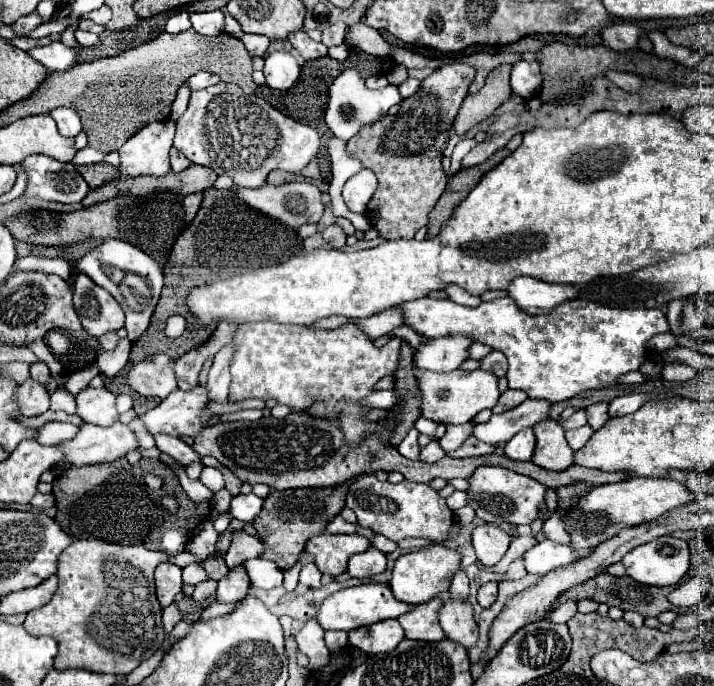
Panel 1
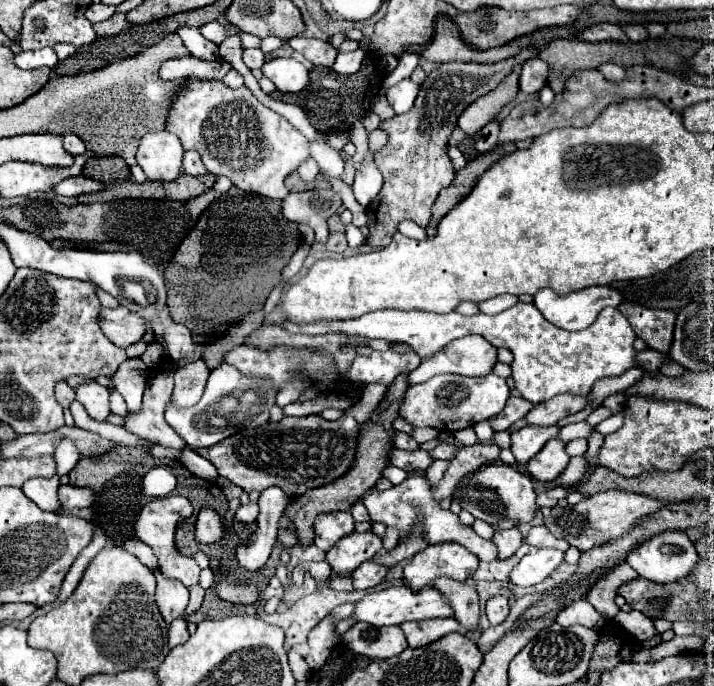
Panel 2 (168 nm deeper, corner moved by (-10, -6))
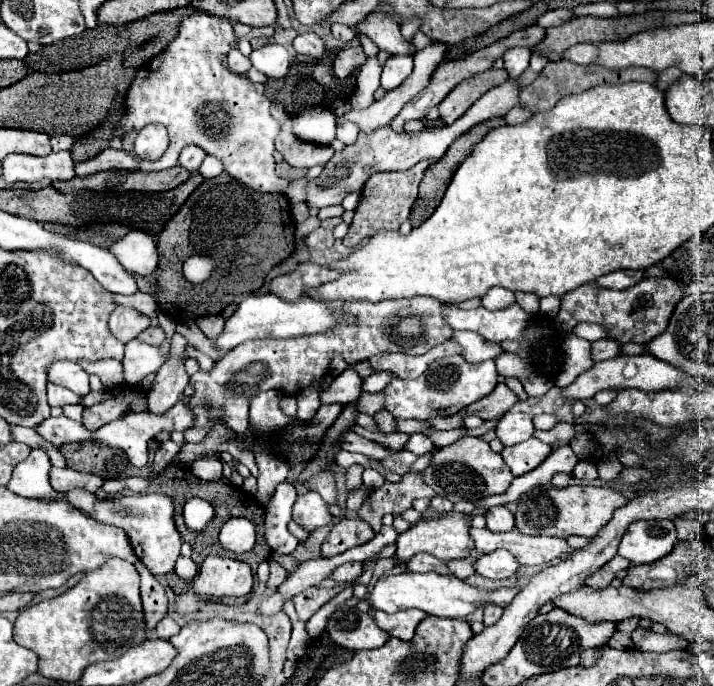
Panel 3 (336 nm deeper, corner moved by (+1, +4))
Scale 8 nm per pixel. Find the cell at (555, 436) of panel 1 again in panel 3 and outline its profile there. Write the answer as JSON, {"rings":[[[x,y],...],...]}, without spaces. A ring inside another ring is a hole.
{"rings":[[[532,436],[532,438],[528,438],[516,446],[504,448],[502,458],[510,466],[514,476],[522,476],[522,474],[530,472],[532,468],[540,466],[548,458],[550,452],[552,452],[550,444]]]}

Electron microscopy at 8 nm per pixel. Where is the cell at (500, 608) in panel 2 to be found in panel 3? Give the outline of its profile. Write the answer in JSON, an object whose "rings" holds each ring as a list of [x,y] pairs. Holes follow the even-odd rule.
{"rings":[[[486,604],[484,606],[484,624],[492,626],[498,618],[502,616],[502,608],[498,608],[496,604]]]}

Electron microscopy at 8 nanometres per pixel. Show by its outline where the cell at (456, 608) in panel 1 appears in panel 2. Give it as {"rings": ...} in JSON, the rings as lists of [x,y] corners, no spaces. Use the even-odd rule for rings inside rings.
{"rings":[[[439,576],[433,582],[441,592],[445,592],[451,608],[455,610],[455,620],[463,626],[479,624],[479,598],[469,582],[457,582],[447,576]]]}

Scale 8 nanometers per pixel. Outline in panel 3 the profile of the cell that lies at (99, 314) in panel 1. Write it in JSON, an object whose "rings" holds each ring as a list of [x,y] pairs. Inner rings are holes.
{"rings":[[[116,304],[116,310],[108,318],[110,332],[124,344],[130,342],[132,338],[136,338],[148,326],[150,326],[150,318],[148,316],[144,316],[136,308],[122,306],[122,304]]]}

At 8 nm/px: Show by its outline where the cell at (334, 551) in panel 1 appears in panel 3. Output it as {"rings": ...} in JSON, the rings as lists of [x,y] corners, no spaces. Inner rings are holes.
{"rings":[[[342,518],[332,528],[328,538],[322,542],[322,556],[336,556],[372,538],[374,538],[374,530],[368,526],[368,522],[360,518]]]}

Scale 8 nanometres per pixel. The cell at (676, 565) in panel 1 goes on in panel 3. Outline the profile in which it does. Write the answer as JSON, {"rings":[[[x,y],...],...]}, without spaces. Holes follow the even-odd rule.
{"rings":[[[672,520],[632,522],[620,542],[618,554],[632,564],[652,564],[672,552],[676,528]]]}

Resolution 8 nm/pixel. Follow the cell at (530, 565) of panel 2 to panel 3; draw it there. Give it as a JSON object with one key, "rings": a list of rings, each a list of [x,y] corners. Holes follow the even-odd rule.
{"rings":[[[494,550],[490,554],[480,556],[476,560],[474,568],[484,578],[502,580],[502,578],[514,576],[516,570],[520,568],[520,562],[516,562],[516,556],[514,554],[508,554],[508,550]]]}

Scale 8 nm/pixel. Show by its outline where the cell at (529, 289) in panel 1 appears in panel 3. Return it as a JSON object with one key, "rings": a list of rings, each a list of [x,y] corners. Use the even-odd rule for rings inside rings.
{"rings":[[[616,270],[610,274],[604,274],[594,280],[596,286],[600,288],[610,288],[610,290],[624,290],[644,278],[644,270]]]}

